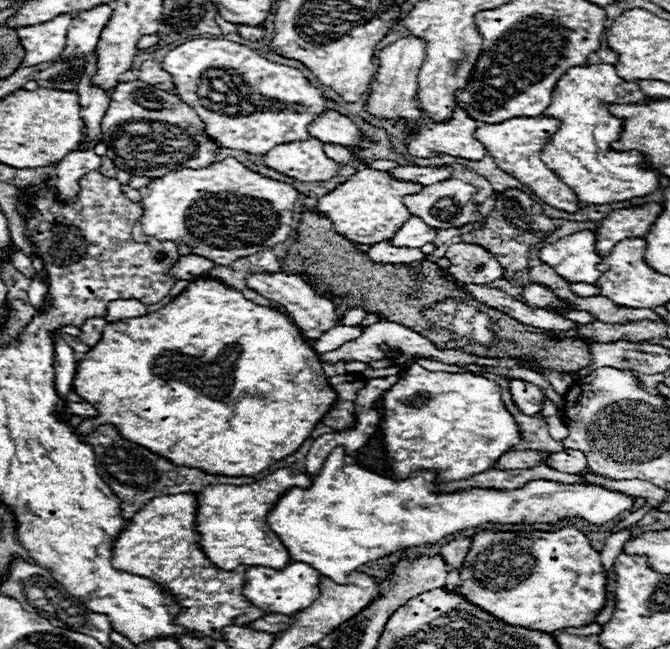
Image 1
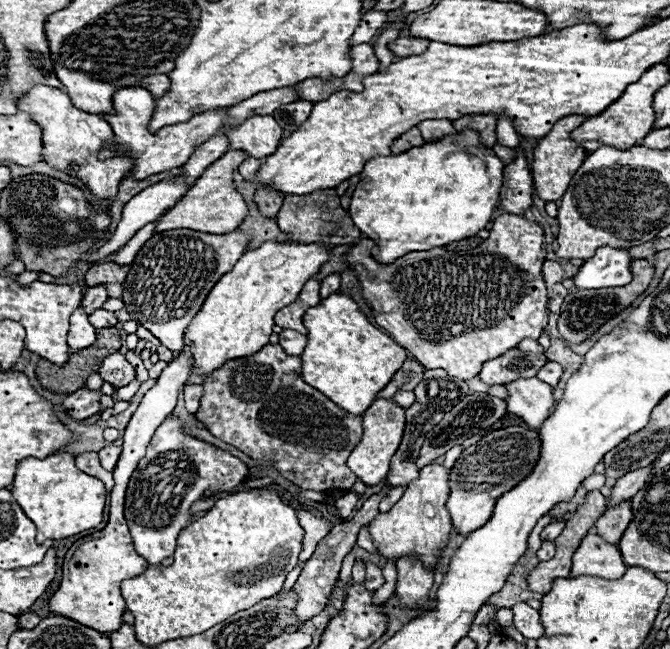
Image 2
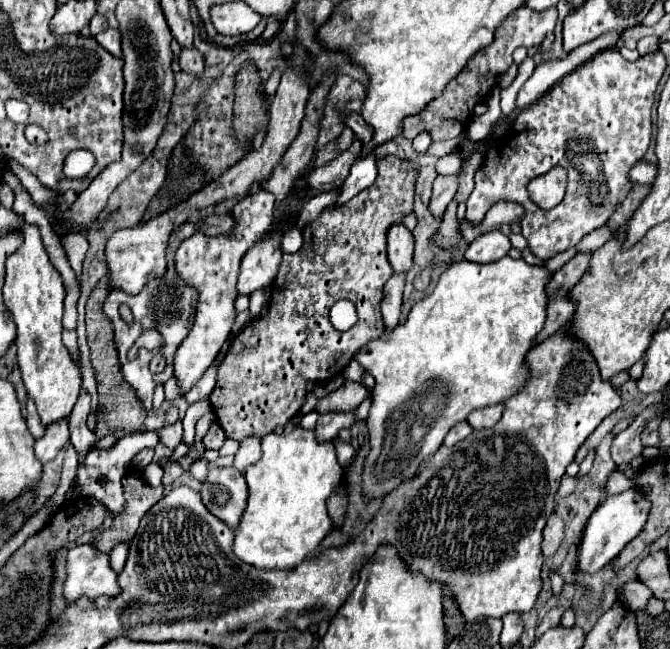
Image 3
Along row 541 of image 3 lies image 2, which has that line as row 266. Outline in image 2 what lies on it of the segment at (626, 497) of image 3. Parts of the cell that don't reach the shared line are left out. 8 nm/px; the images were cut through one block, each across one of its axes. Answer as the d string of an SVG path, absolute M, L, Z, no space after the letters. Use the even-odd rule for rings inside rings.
M602 246L596 250L594 258L588 258L582 266L580 272L572 278L574 286L578 290L596 290L596 288L616 288L616 286L626 286L632 282L632 266L634 258L626 248L612 248L612 246Z

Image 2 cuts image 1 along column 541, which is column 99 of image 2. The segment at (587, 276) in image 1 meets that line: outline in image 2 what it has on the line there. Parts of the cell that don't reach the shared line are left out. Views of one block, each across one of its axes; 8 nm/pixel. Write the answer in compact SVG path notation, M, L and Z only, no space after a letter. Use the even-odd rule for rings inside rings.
M178 176L174 180L164 180L138 192L124 206L122 220L118 222L118 228L112 234L112 238L100 250L90 254L88 262L104 260L108 254L122 248L140 228L144 228L150 222L156 222L168 208L172 208L186 194L186 190L188 186L184 184L184 178Z

